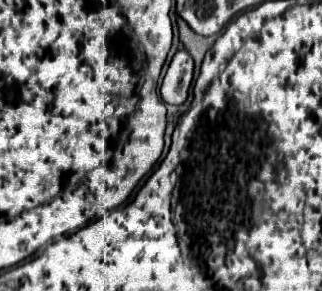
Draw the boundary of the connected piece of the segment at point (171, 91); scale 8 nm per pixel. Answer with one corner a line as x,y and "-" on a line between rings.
176,52
160,86
166,104
184,104
194,76
194,60
188,52

